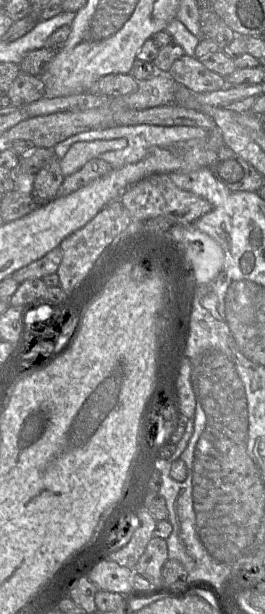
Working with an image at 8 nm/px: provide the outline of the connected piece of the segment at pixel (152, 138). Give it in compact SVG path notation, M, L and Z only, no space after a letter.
M152 124L139 125L116 125L106 128L95 128L70 136L62 142L59 142L53 147L56 158L62 159L70 147L77 142L94 141L94 140L113 140L123 138L127 140L127 146L120 150L113 150L102 153L98 156L112 165L113 168L133 164L143 159L153 147L166 148L174 146L178 143L183 143L191 139L202 139L208 134L208 129L190 126L160 126Z

